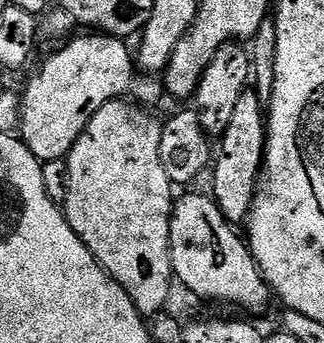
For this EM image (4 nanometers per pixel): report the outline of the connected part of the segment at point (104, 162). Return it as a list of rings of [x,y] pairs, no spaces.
[[[126,102],[102,103],[99,106],[99,111],[95,110],[91,114],[88,125],[84,129],[84,133],[80,133],[76,145],[72,145],[70,154],[66,159],[68,173],[70,174],[70,188],[68,189],[68,201],[64,204],[64,210],[68,225],[72,225],[76,237],[80,237],[80,241],[84,241],[84,245],[92,253],[92,257],[96,257],[98,264],[122,286],[128,293],[128,297],[132,297],[136,309],[143,317],[153,317],[159,311],[164,311],[169,287],[175,281],[172,253],[170,252],[170,222],[174,216],[176,202],[174,191],[176,191],[176,187],[175,184],[170,182],[168,173],[164,173],[164,165],[160,161],[160,137],[162,136],[163,120],[161,118],[153,119],[148,112],[137,111],[132,104]]]

